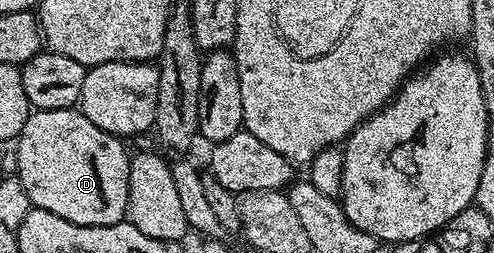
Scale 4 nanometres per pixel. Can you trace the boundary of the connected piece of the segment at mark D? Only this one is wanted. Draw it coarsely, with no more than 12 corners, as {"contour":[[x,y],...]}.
{"contour":[[35,110],[25,198],[81,227],[128,215],[131,156],[81,110]]}

